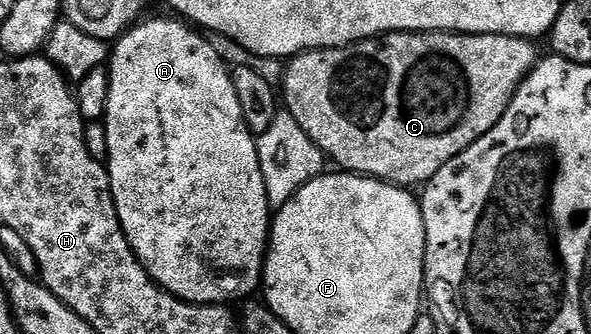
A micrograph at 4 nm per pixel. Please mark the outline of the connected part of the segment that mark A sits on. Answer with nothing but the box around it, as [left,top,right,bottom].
[104,18,272,305]

